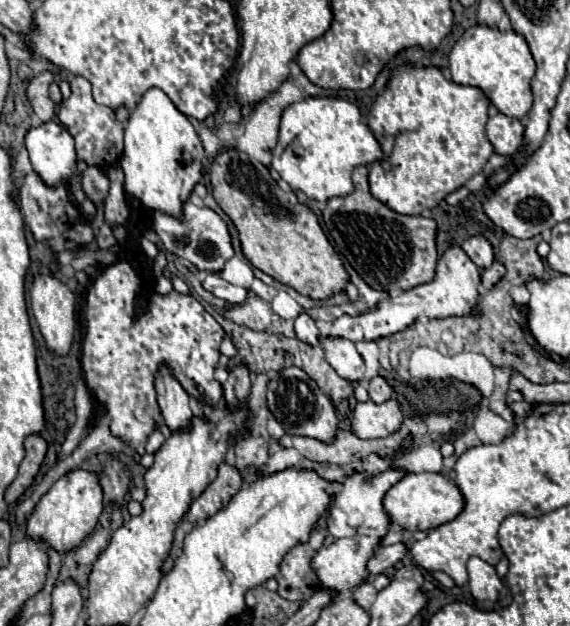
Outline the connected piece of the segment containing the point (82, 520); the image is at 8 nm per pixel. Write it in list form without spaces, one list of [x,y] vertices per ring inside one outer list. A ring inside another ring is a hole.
[[[70,470],[42,496],[42,500],[38,502],[34,514],[26,524],[26,532],[32,540],[42,540],[56,552],[66,554],[68,550],[80,546],[82,540],[92,534],[100,514],[102,514],[102,488],[98,476],[88,470]]]

